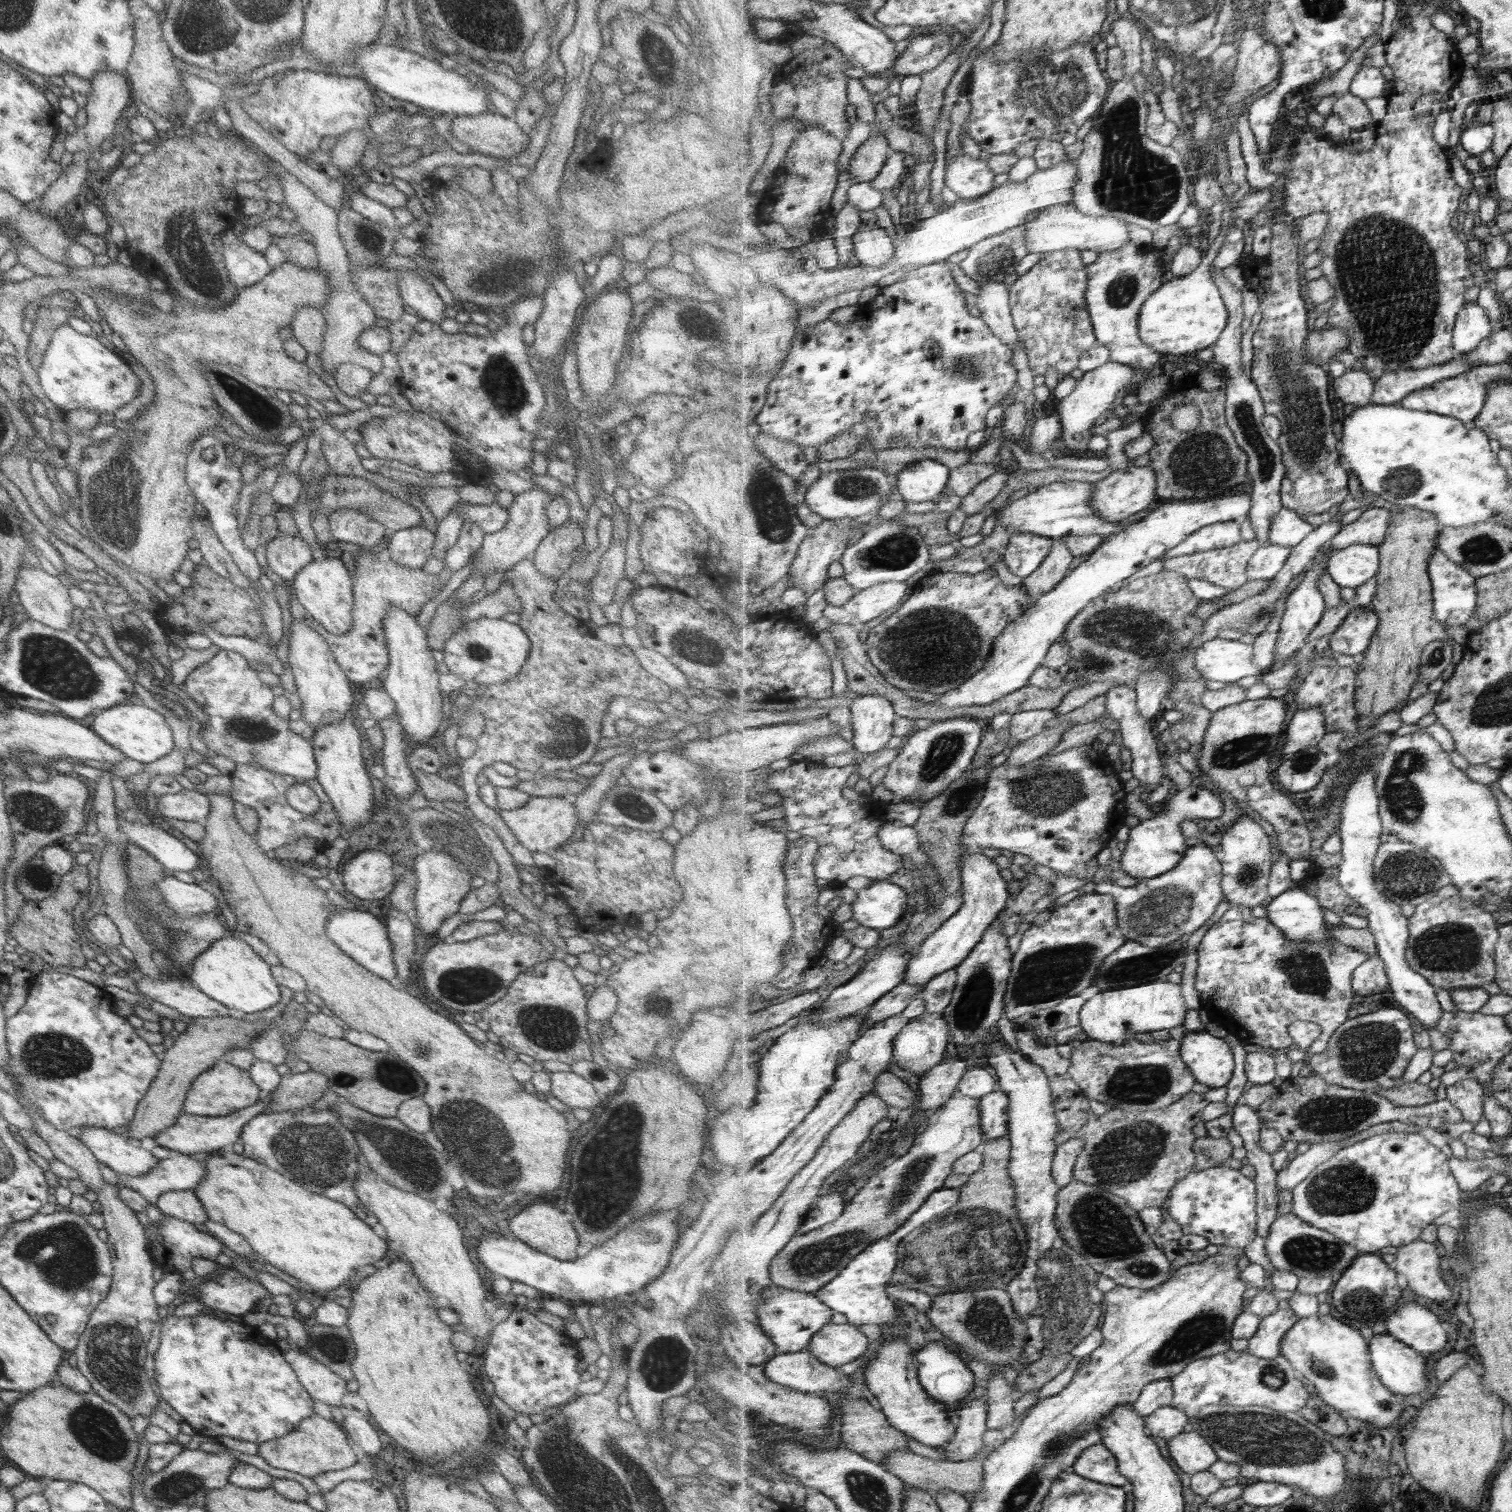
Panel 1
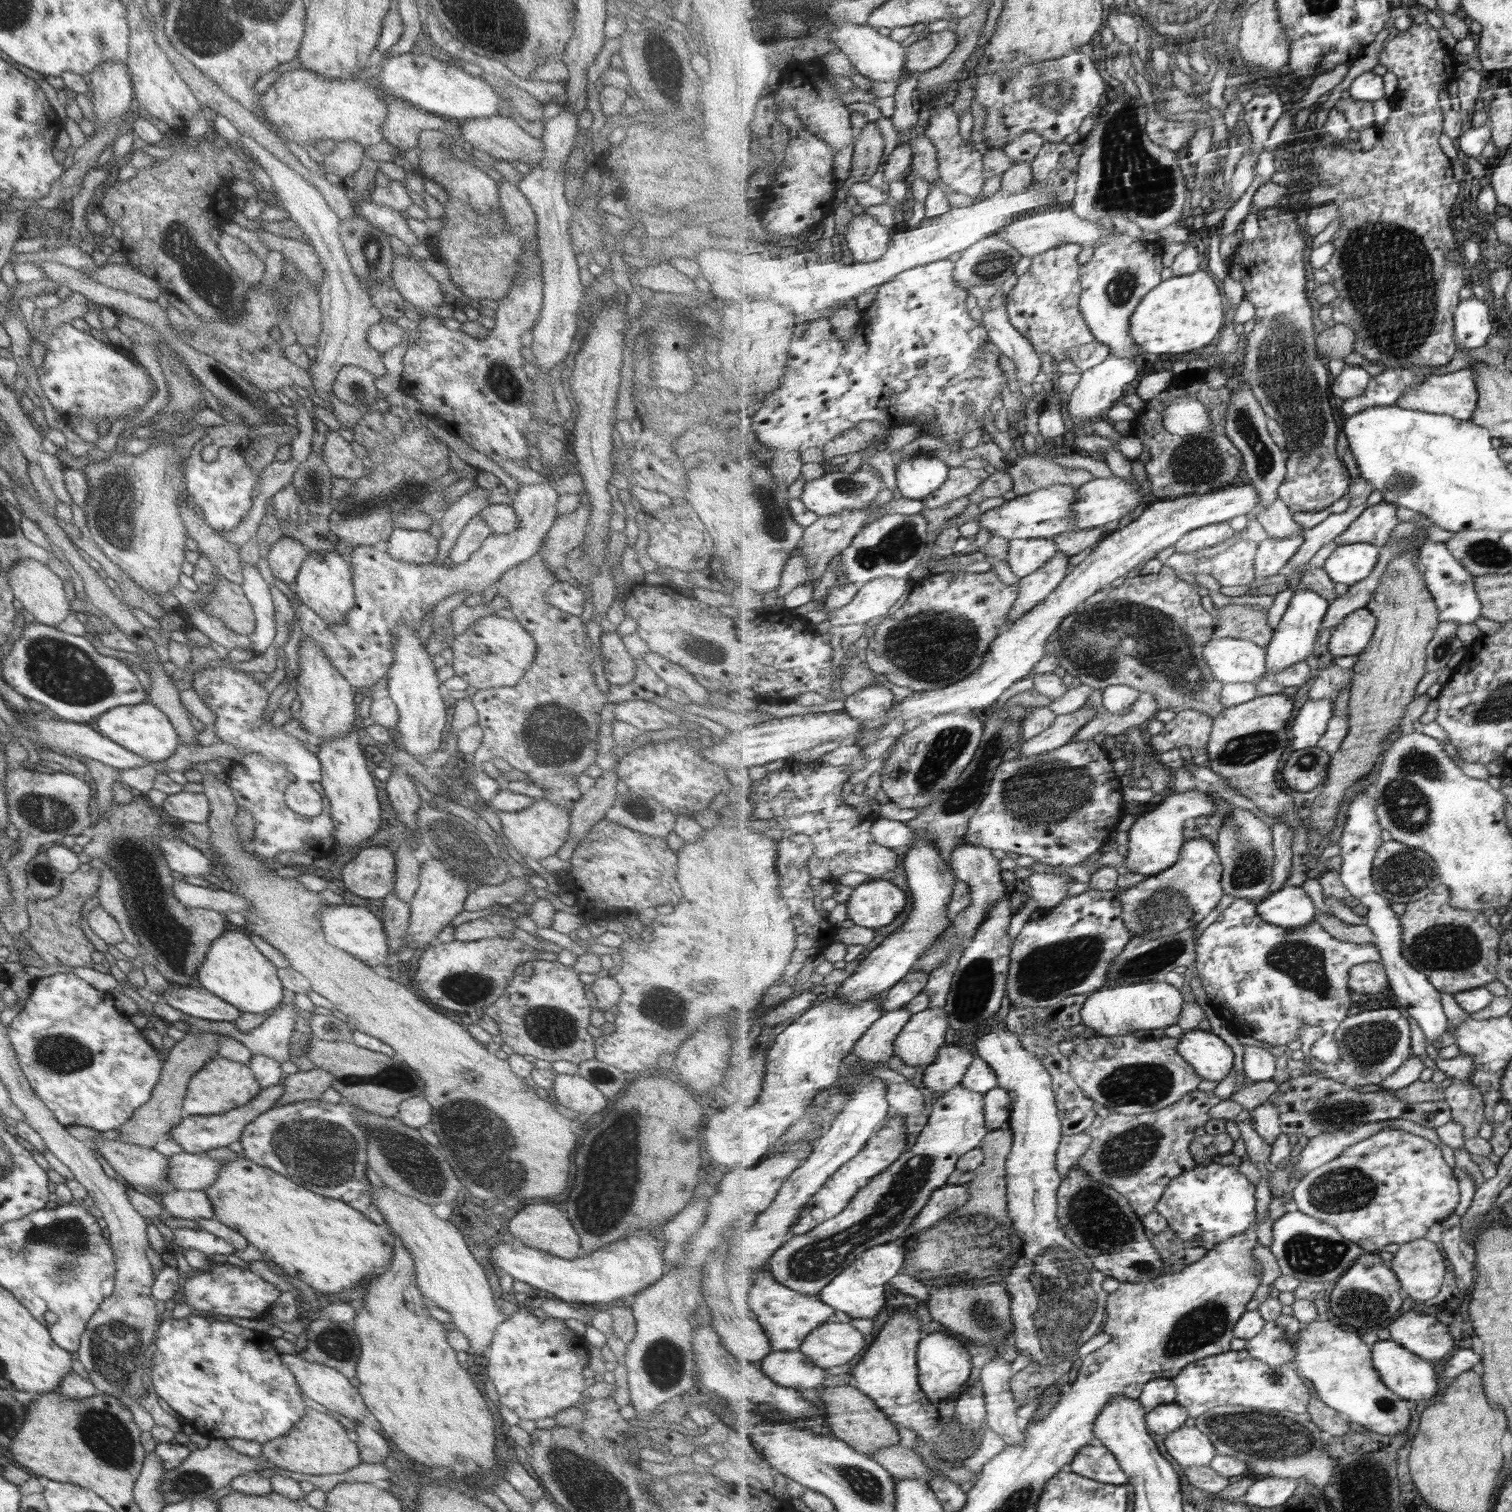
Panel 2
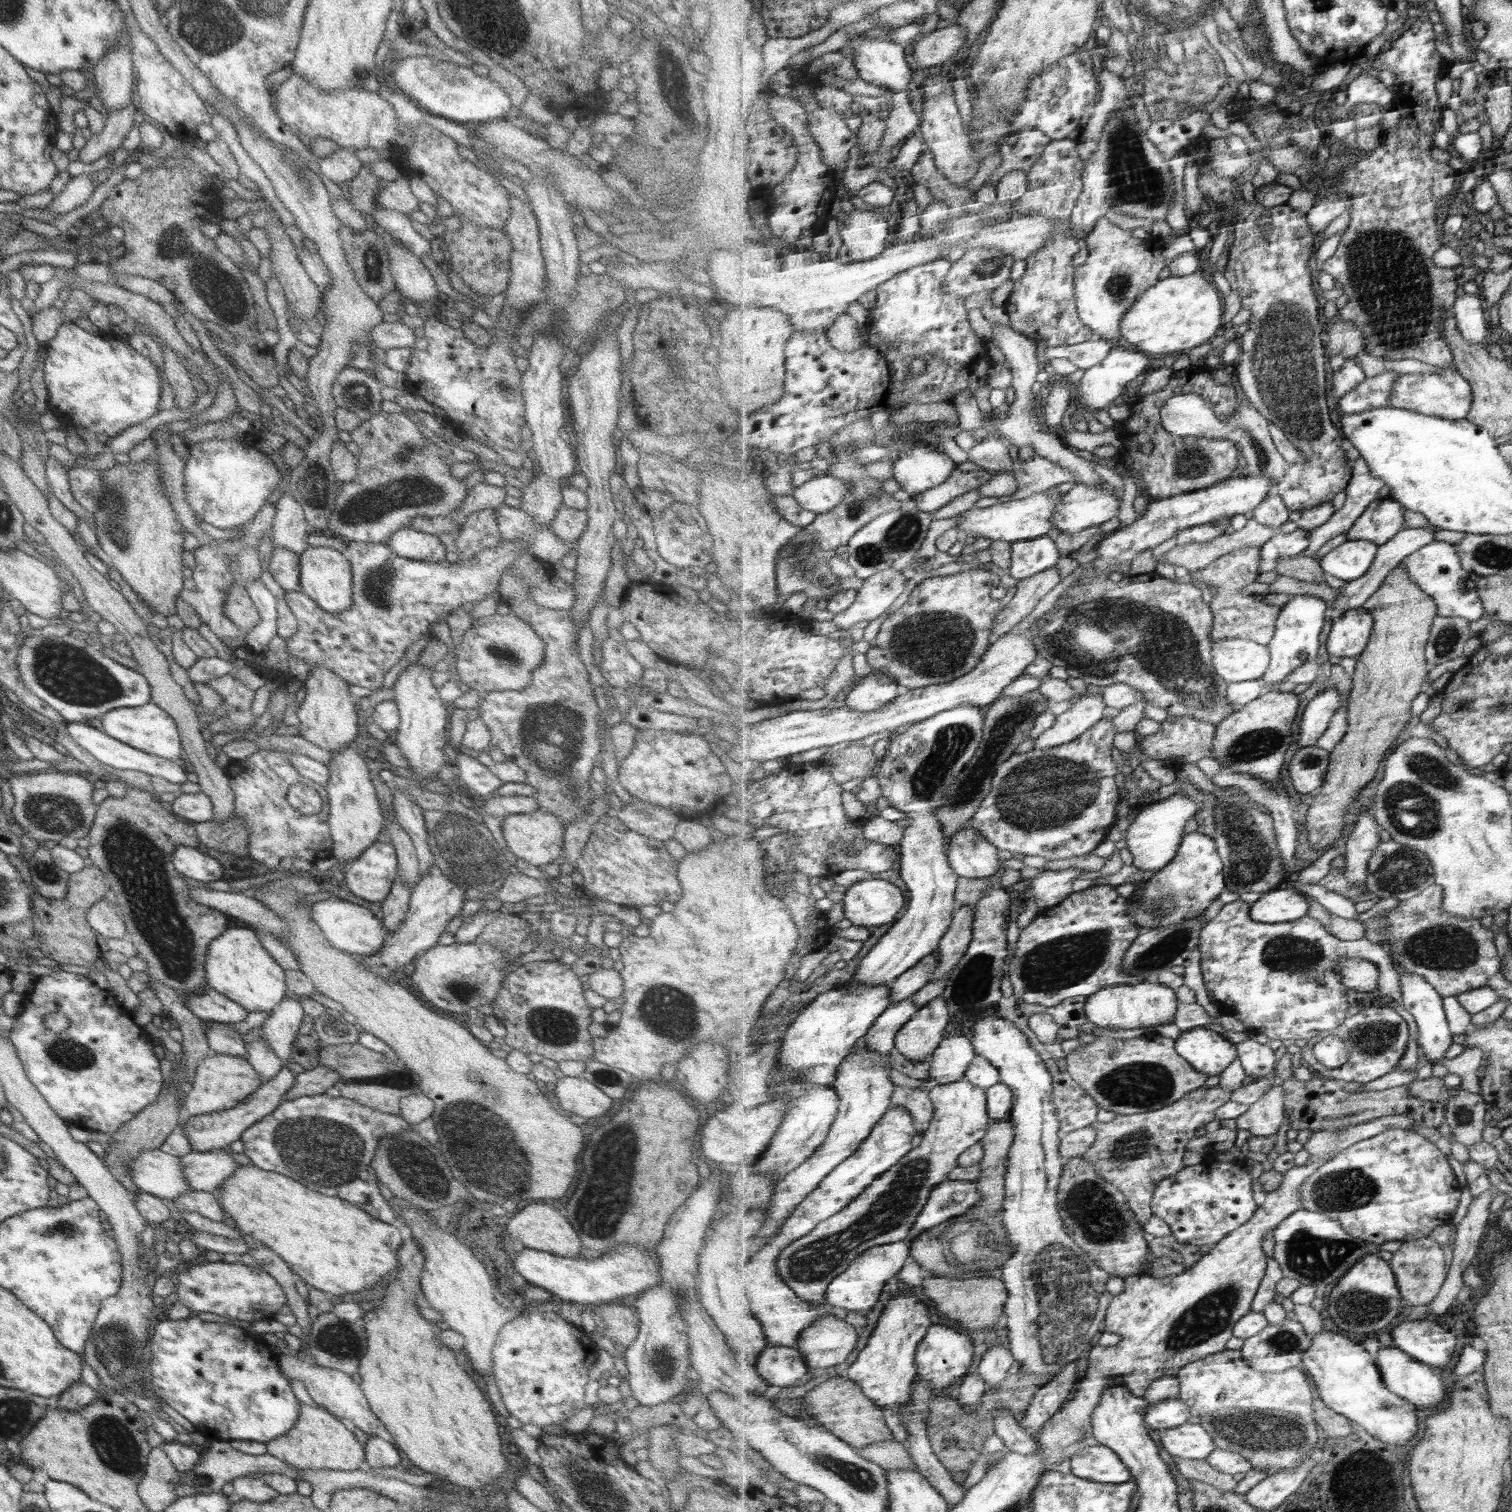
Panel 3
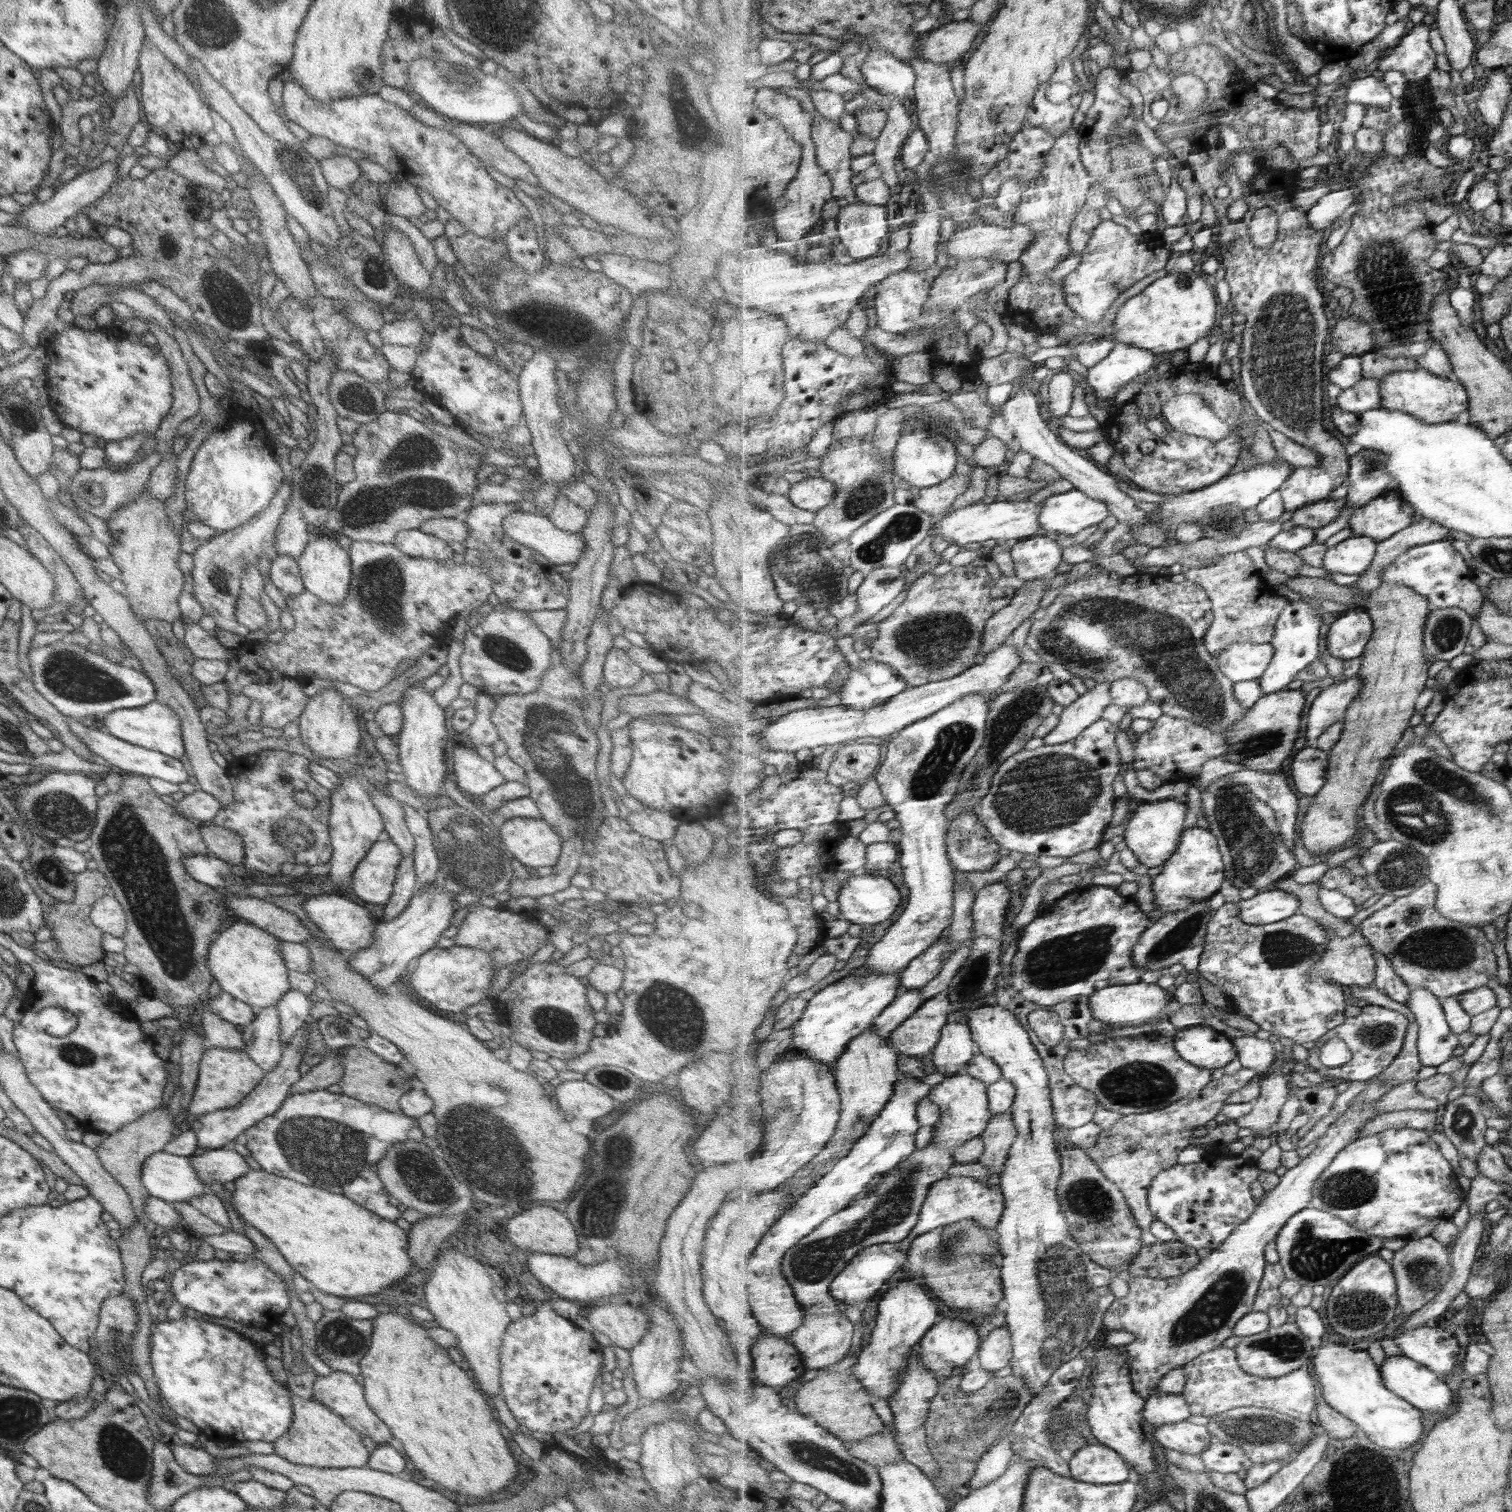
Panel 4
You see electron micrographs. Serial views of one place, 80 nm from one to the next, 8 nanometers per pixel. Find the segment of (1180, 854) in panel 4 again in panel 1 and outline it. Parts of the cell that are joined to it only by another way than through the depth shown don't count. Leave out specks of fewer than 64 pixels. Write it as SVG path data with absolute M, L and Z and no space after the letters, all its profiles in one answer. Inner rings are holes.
M1205 842L1195 844L1187 849L1178 866L1163 876L1141 879L1132 887L1118 886L1105 879L1098 882L1094 890L1115 897L1119 926L1129 941L1147 944L1151 948L1168 945L1198 931L1226 898L1222 889L1224 868L1217 851Z

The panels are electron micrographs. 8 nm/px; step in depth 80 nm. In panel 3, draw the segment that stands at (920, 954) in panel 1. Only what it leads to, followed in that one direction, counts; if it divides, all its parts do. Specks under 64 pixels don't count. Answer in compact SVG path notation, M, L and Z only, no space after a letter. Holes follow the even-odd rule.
M973 827L952 836L947 853L954 871L967 878L991 878L1003 861L1003 852Z

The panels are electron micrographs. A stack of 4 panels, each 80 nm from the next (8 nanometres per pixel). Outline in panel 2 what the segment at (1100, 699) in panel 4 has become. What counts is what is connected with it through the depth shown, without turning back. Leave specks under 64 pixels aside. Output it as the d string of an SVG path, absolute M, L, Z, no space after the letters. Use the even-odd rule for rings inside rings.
M1086 705L1077 712L1058 716L1047 730L1035 738L1022 741L1016 758L1029 758L1029 756L1045 754L1069 744L1083 726L1099 715L1101 712Z

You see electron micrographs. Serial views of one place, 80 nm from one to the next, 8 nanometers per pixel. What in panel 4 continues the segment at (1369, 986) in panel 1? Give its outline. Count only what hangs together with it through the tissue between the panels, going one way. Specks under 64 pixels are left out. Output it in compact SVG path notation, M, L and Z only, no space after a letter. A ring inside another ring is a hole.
M1361 930L1357 934L1348 937L1331 934L1328 940L1323 958L1317 961L1311 968L1310 974L1314 978L1332 980L1345 987L1361 986L1367 988L1376 982L1377 959L1374 955L1374 948L1371 947Z

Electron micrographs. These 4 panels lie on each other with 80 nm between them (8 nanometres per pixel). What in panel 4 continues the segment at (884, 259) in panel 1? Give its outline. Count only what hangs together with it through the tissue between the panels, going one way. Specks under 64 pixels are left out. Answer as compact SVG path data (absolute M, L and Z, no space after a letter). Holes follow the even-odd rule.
M857 202L843 207L836 216L837 237L855 260L881 256L881 244L890 234L886 206Z

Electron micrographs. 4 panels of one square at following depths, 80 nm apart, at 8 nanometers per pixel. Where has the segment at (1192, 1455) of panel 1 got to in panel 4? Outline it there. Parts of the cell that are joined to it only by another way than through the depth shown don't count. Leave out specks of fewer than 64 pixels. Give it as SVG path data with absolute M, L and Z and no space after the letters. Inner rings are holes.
M1183 1421L1177 1424L1166 1424L1156 1427L1154 1438L1169 1451L1183 1454L1199 1455L1210 1447L1214 1436L1207 1425L1197 1425Z

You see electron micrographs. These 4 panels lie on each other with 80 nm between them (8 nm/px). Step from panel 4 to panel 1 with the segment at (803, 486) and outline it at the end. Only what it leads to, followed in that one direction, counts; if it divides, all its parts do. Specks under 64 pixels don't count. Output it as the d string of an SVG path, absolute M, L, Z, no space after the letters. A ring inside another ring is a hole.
M866 466L822 473L819 480L807 488L804 502L824 519L854 519L875 510L885 496L888 500L893 498L889 476L885 471Z

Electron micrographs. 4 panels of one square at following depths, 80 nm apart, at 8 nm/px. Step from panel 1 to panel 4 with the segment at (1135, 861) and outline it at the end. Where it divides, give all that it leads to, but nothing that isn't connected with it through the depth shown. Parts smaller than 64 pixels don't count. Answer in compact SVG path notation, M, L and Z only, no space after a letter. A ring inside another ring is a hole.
M1178 800L1143 802L1128 820L1124 842L1141 859L1143 865L1161 866L1175 854L1185 828L1187 803Z

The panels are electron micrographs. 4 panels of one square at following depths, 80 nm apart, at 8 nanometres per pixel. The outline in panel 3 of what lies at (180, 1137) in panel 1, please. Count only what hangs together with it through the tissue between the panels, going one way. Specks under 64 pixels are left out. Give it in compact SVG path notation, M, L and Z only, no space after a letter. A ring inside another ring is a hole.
M288 1058L283 1060L283 1065L280 1071L275 1073L275 1076L262 1082L251 1092L251 1095L247 1096L245 1100L241 1101L234 1108L219 1112L209 1112L205 1115L193 1116L181 1121L178 1130L186 1136L191 1147L190 1150L205 1153L228 1148L232 1142L240 1140L242 1132L251 1124L273 1112L283 1099L283 1093L291 1088L294 1081L295 1074L287 1067L287 1062Z

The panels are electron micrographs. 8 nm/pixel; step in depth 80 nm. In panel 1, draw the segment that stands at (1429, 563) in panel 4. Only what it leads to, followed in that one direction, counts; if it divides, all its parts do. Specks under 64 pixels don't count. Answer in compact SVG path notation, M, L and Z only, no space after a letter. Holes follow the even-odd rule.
M1441 547L1434 548L1434 555L1430 556L1429 573L1432 580L1432 595L1434 596L1435 616L1446 626L1460 626L1467 624L1477 615L1478 588L1476 576L1458 562L1451 560Z

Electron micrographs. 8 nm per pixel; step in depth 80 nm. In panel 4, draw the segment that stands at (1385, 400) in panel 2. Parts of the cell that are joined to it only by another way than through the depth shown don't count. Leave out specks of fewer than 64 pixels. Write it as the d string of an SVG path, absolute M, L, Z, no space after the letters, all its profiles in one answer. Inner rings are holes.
M1363 377L1355 386L1342 391L1336 398L1337 405L1351 412L1367 412L1382 408L1380 382L1382 379Z

